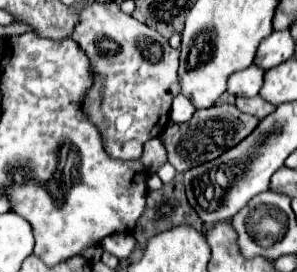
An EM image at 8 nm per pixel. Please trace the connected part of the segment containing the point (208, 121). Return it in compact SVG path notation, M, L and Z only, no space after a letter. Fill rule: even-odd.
M222 103L222 105L208 107L208 109L198 109L188 123L168 125L164 133L160 135L160 139L166 145L170 165L174 165L178 173L184 173L196 165L202 165L206 161L220 157L224 151L238 145L244 137L248 137L256 129L258 123L260 121L256 117L238 111L234 105Z

